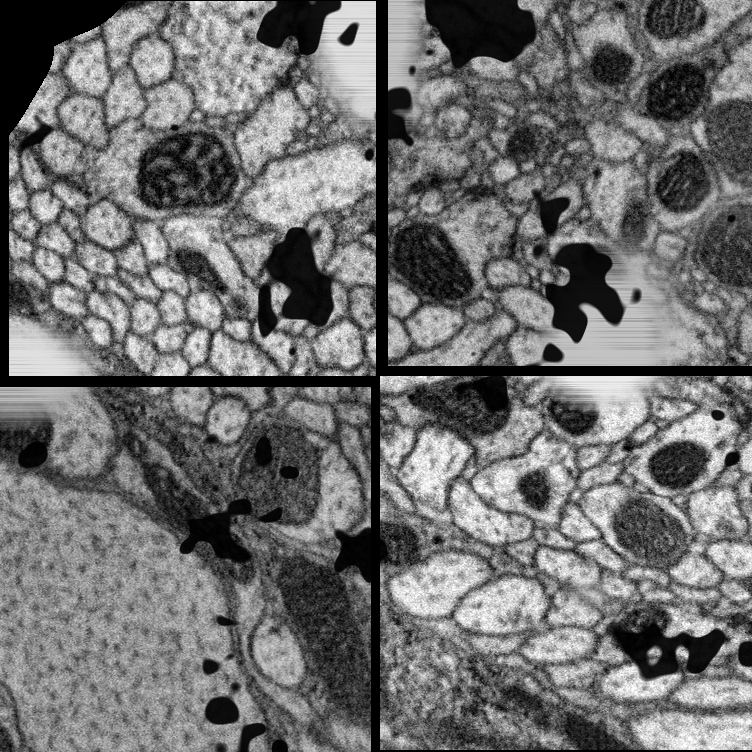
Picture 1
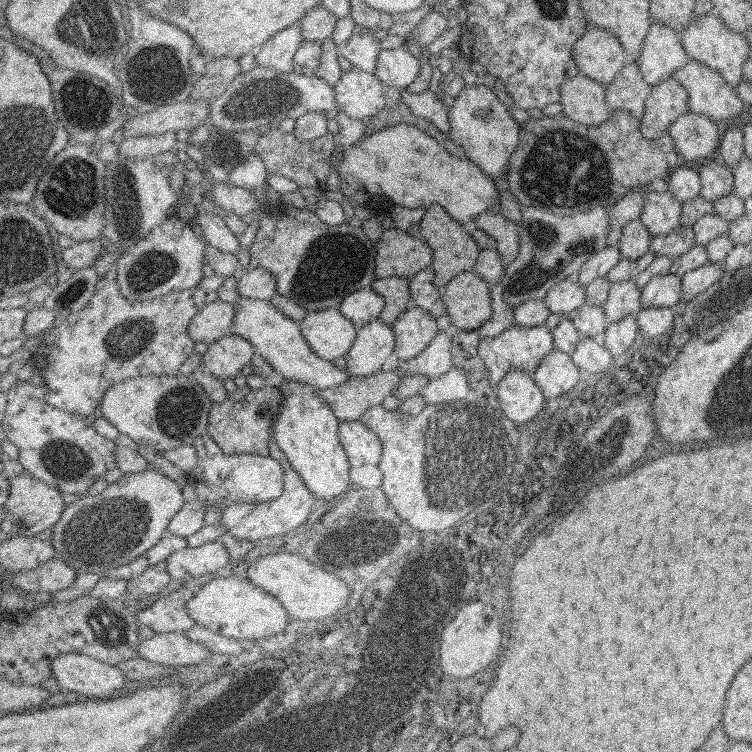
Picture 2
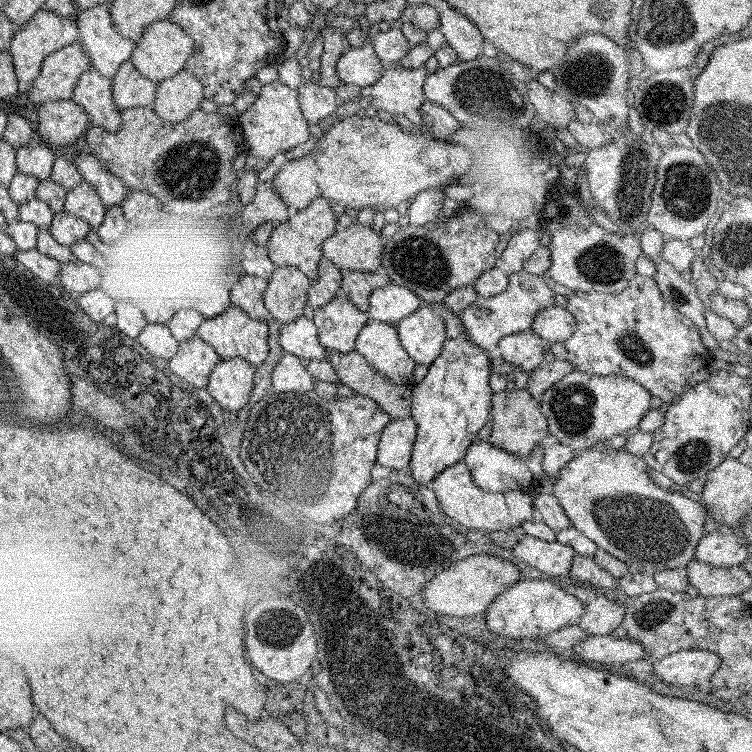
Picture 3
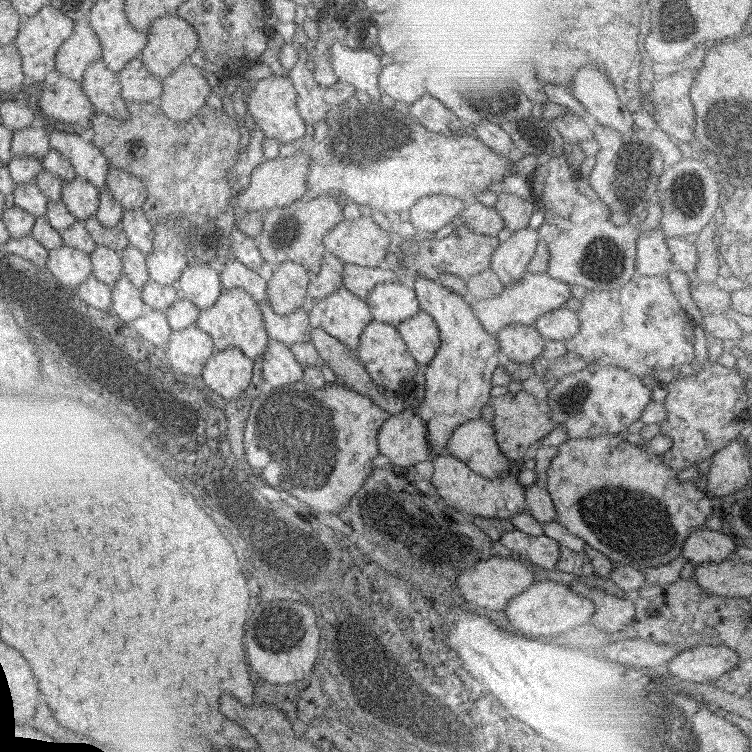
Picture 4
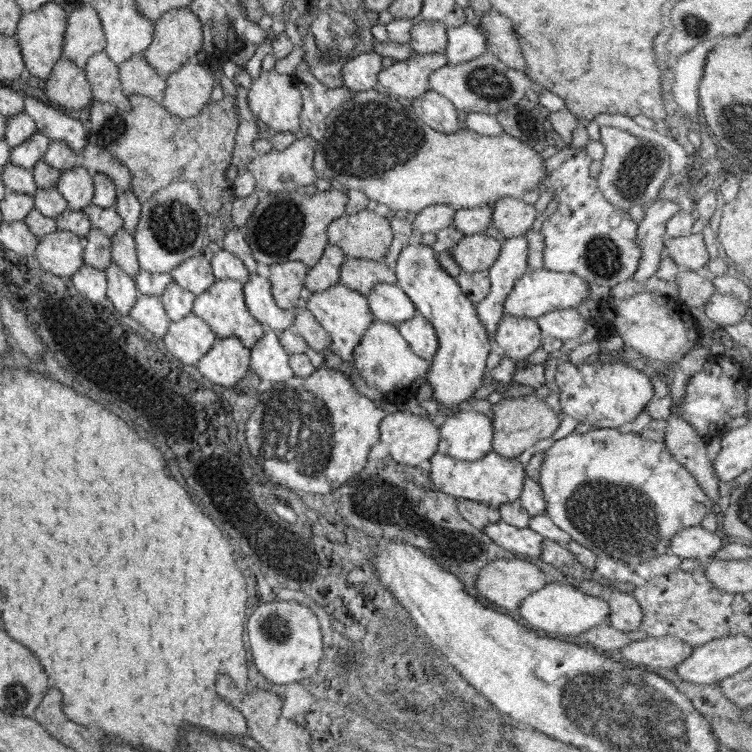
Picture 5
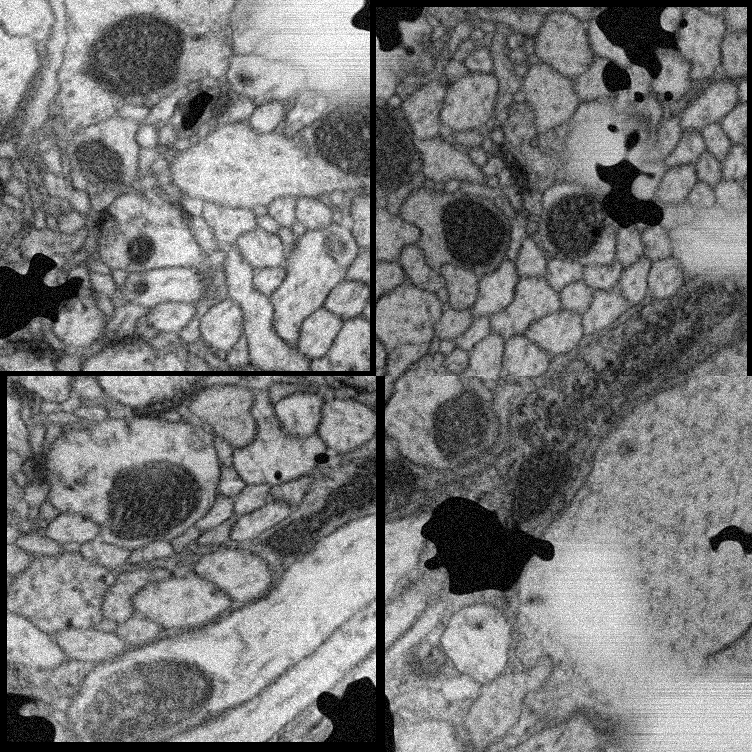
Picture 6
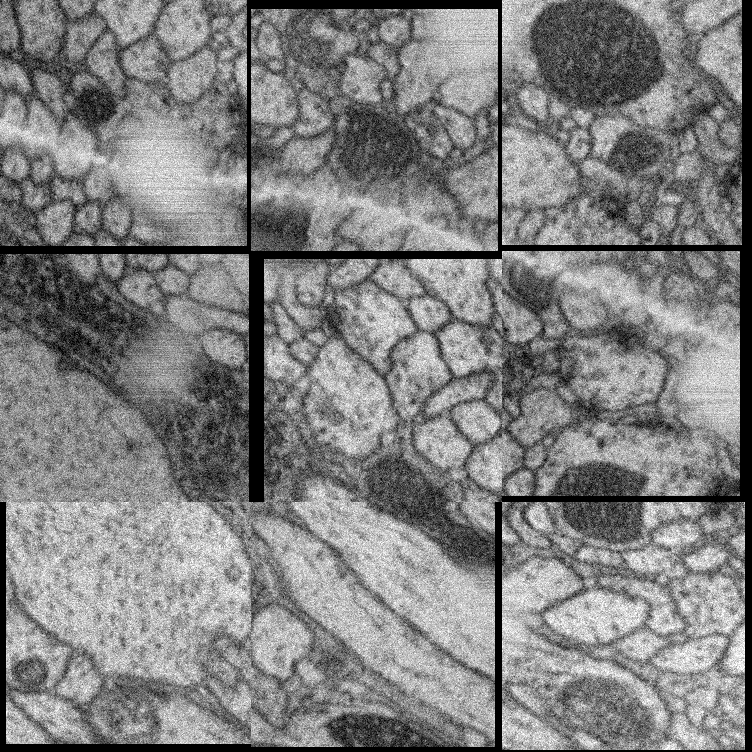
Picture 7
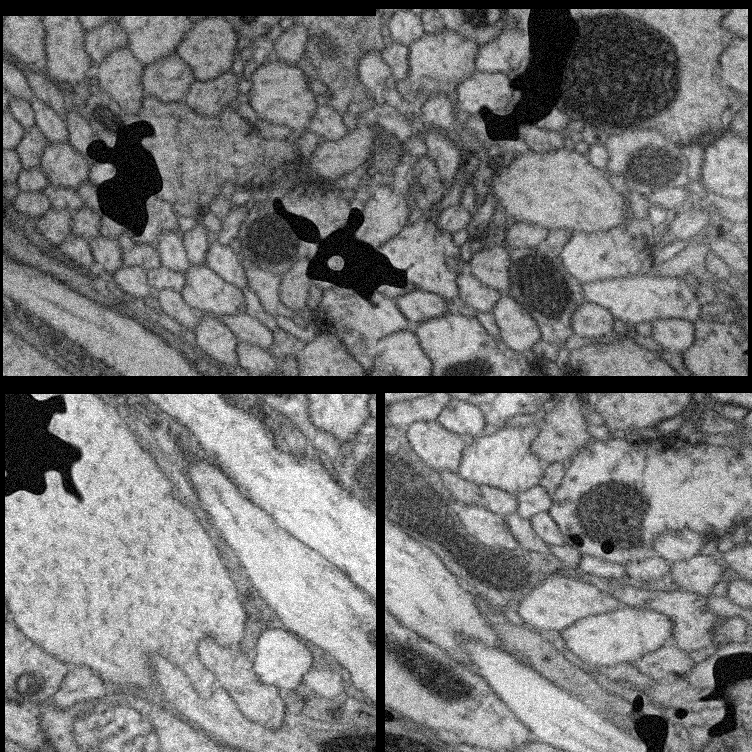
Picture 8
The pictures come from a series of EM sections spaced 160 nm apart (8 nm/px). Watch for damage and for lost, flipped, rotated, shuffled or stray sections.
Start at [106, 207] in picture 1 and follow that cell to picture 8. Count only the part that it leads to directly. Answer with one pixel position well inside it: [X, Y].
[64, 167]

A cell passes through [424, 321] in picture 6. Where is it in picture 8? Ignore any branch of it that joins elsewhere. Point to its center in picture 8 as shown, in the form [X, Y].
[367, 324]

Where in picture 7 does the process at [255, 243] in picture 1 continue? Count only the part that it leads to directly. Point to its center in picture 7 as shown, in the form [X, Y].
[304, 156]

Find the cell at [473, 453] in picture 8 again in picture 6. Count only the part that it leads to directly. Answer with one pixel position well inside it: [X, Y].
[273, 458]

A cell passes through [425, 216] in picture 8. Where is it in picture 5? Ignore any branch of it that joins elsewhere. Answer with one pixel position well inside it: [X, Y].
[457, 371]

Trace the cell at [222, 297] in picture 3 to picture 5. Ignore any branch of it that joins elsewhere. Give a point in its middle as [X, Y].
[195, 274]

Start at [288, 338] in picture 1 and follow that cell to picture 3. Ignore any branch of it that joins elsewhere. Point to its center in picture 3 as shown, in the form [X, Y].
[248, 294]

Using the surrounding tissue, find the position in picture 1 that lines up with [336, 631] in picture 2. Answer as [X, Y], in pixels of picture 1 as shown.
[419, 629]

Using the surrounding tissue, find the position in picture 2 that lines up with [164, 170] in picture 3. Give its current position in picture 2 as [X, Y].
[587, 170]

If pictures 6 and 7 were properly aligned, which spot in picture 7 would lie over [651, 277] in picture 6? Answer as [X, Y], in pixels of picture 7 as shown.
[101, 275]

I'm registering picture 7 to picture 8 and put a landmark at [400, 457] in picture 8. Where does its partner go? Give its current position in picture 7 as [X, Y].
[413, 451]

